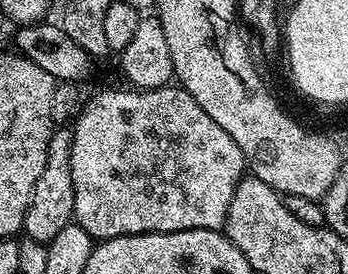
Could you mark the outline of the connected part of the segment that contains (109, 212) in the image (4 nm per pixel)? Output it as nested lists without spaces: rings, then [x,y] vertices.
[[[168,84],[156,90],[122,89],[107,90],[97,95],[74,119],[75,131],[69,134],[75,193],[74,221],[95,240],[120,238],[130,234],[168,234],[178,230],[219,230],[226,223],[235,189],[245,177],[243,153],[237,144],[233,144],[233,136],[229,136],[229,132],[225,132],[225,128],[221,128],[221,124],[217,124],[217,120],[213,120],[213,116],[209,116],[209,112],[205,112],[205,108],[201,108],[201,104],[197,104],[197,100],[193,100],[193,96],[189,96],[189,92],[178,84]]]

